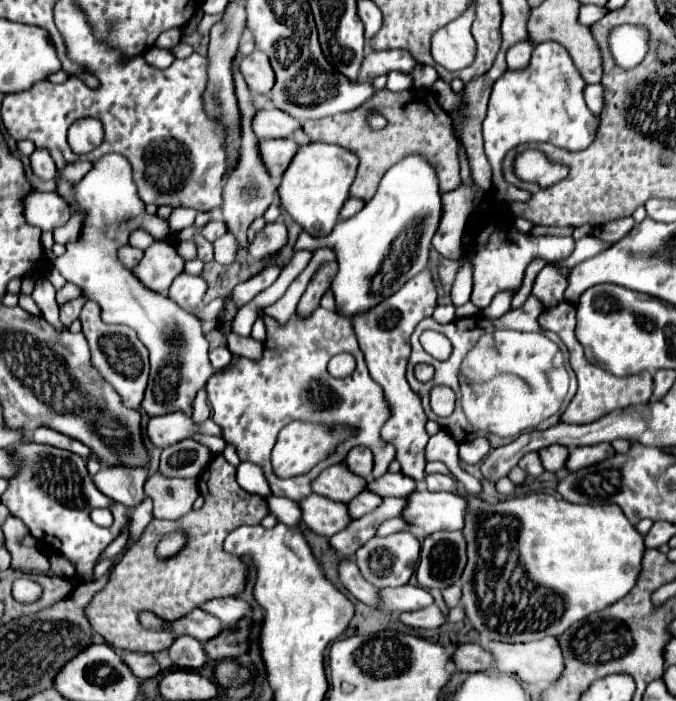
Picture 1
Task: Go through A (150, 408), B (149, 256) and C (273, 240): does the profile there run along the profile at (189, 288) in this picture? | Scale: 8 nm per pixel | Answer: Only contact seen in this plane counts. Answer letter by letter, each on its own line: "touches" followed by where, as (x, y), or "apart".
A: touches (176, 303)
B: touches (171, 282)
C: apart

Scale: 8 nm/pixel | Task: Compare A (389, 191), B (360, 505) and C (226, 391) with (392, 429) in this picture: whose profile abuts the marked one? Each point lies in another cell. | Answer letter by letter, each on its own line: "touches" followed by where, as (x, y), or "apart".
A: touches (389, 296)
B: apart
C: touches (380, 388)

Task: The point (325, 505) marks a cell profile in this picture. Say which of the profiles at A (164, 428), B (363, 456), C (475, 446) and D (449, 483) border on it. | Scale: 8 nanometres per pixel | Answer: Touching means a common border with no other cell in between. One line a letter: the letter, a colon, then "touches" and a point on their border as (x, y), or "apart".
A: apart
B: apart
C: apart
D: apart

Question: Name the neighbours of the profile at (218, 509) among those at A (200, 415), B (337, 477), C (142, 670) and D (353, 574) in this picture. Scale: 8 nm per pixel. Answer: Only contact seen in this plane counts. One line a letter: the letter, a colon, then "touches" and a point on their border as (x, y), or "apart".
A: apart
B: apart
C: touches (138, 651)
D: apart

